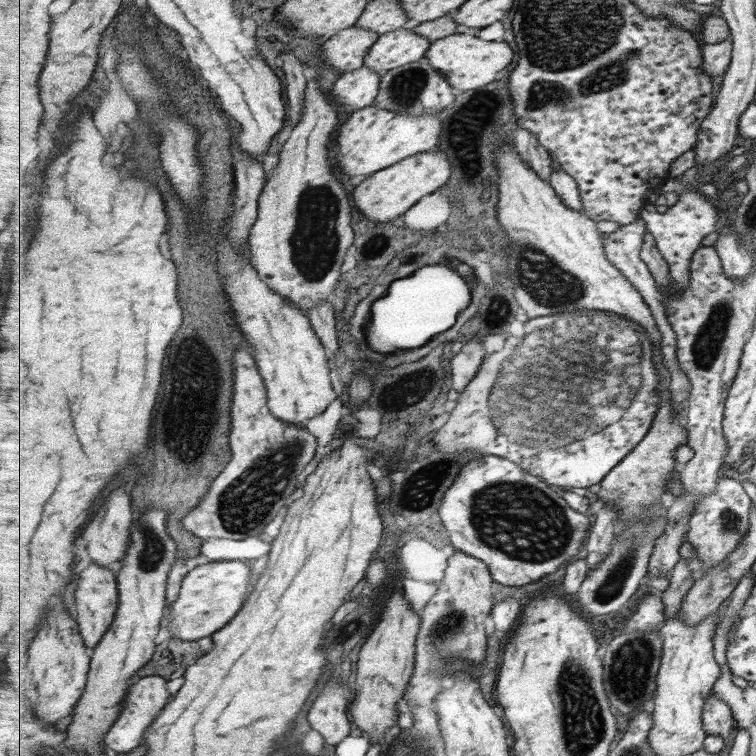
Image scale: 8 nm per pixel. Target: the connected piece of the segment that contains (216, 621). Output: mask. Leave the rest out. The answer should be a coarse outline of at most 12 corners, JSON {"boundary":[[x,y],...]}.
{"boundary":[[246,561],[203,562],[169,606],[173,637],[215,635],[246,604]]}

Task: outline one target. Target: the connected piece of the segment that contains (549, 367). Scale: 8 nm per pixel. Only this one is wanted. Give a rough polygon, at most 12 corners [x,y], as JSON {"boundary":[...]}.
{"boundary":[[617,312],[531,318],[431,437],[560,491],[657,418],[655,346]]}

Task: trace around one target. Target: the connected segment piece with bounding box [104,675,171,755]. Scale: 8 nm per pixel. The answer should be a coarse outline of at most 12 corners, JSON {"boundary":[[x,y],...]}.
{"boundary":[[165,677],[138,678],[105,744],[119,755],[145,743],[169,704]]}

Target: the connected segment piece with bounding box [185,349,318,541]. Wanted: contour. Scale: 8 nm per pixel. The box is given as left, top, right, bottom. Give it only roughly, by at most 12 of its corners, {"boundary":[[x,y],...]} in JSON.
{"boundary":[[237,350],[231,462],[185,517],[203,541],[264,538],[317,437],[269,410]]}

